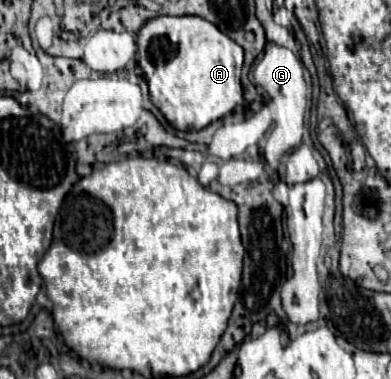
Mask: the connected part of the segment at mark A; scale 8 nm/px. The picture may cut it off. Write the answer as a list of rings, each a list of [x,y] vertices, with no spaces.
[[[159,16],[143,24],[137,34],[137,62],[149,84],[151,100],[177,130],[201,130],[211,122],[227,116],[233,108],[244,103],[241,73],[243,50],[227,34],[199,16]]]

